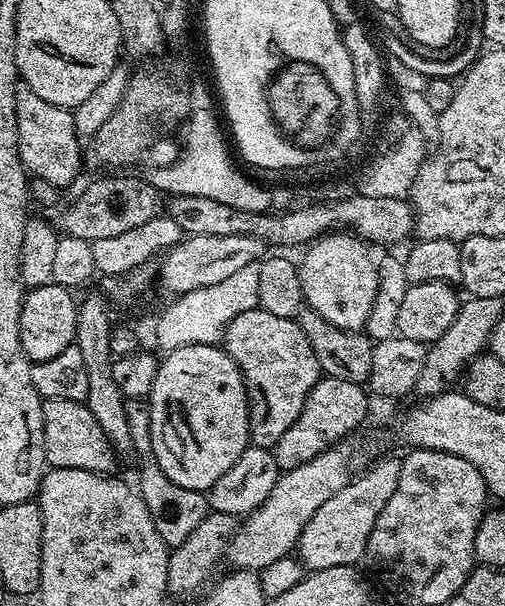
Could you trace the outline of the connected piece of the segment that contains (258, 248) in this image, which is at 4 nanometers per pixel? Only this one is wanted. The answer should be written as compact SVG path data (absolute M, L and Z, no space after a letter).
M186 235L176 246L165 252L161 267L156 273L157 286L167 291L167 296L186 295L189 291L204 289L208 285L220 285L227 277L240 273L240 269L255 266L263 258L264 244L251 235Z

